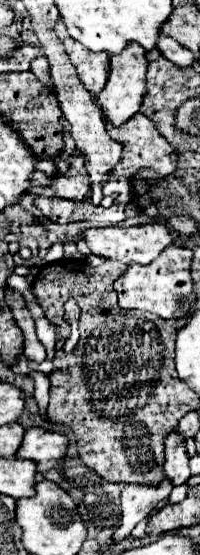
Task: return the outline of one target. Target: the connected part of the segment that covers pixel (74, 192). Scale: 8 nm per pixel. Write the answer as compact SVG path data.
M75 155L71 159L71 167L67 173L57 173L57 177L51 179L49 187L35 187L33 195L59 197L59 199L71 199L71 201L89 199L91 183L85 171L85 159L81 155Z

